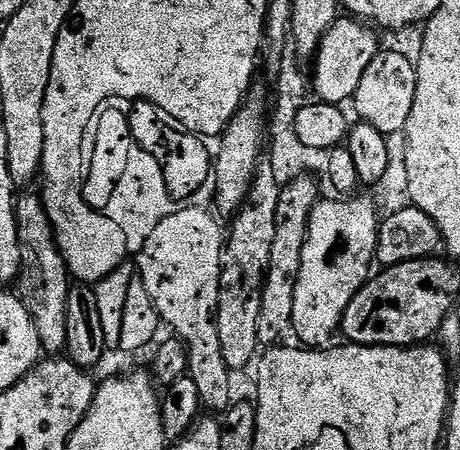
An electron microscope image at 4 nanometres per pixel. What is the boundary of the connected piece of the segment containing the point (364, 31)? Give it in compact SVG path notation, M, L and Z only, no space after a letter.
M341 16L339 19L335 20L333 26L330 27L330 30L326 32L325 38L323 38L322 41L319 43L319 48L313 60L313 65L315 64L315 76L314 78L311 78L311 84L312 84L314 93L316 90L318 94L318 96L316 97L322 103L342 105L342 104L345 104L345 101L347 101L348 103L351 99L354 99L357 87L360 86L362 75L365 74L365 70L368 69L368 66L370 62L372 62L373 58L375 58L376 55L379 53L379 51L381 51L381 44L379 44L379 38L373 31L375 30L370 25L367 25L366 23L359 21L358 19L355 19L354 17Z

